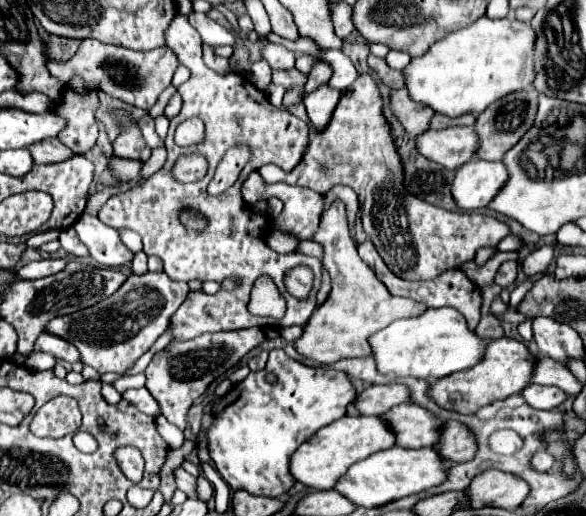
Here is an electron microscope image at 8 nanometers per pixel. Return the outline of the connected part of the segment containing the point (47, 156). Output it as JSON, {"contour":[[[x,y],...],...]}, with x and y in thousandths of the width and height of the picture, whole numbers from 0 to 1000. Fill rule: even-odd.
{"contour":[[[97,266],[77,267],[73,275],[60,275],[60,283],[46,283],[46,291],[53,295],[60,318],[104,314],[121,302],[121,291],[114,283],[108,283]]]}

